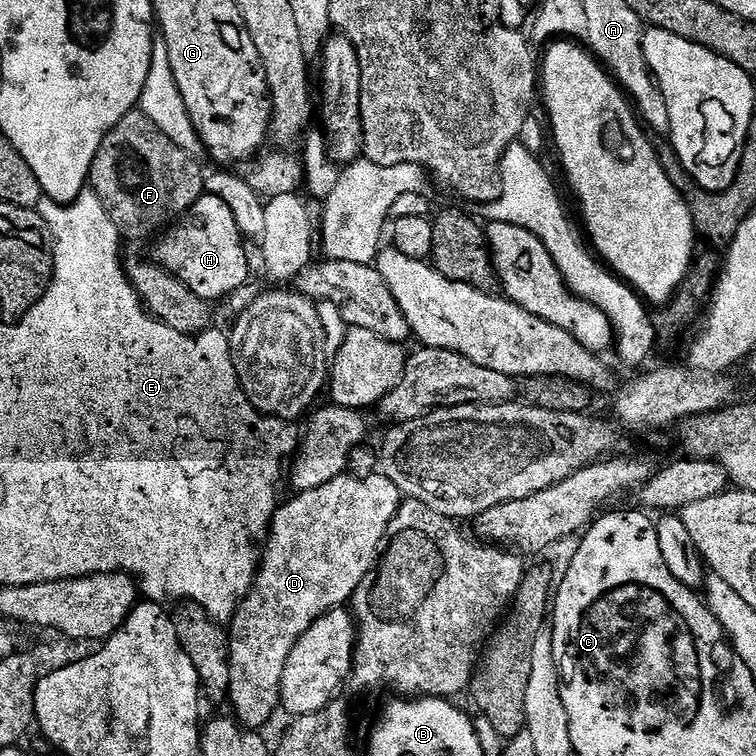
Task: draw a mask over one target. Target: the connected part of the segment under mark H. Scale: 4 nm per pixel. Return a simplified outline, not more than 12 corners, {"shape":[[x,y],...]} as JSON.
{"shape":[[200,196],[156,242],[155,263],[198,298],[249,283],[246,240]]}

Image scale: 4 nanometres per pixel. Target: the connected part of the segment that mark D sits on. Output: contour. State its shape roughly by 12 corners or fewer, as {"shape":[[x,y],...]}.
{"shape":[[382,474],[293,495],[230,621],[245,729],[281,707],[290,650],[377,567]]}

